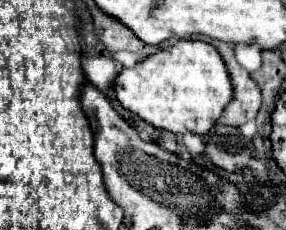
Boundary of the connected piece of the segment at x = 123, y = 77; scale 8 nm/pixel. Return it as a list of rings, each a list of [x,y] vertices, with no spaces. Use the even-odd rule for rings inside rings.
[[[180,40],[160,50],[132,68],[124,68],[114,80],[116,98],[132,114],[148,124],[172,134],[205,135],[232,102],[234,86],[222,56],[212,44],[200,40]]]

